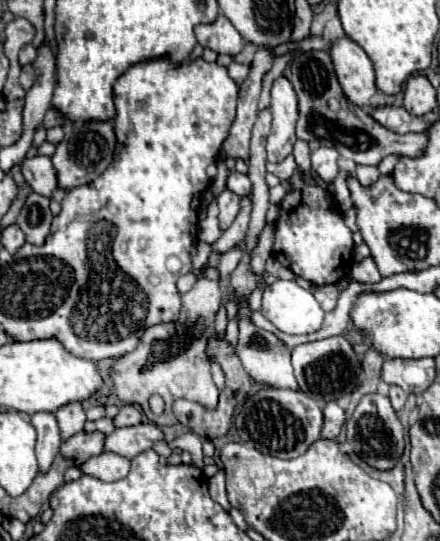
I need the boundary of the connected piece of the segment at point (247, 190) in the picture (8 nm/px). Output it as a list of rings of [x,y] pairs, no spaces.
[[[232,172],[232,176],[228,178],[226,188],[236,192],[238,196],[250,196],[252,194],[252,182],[250,182],[250,178],[246,174],[240,174],[240,172]]]

